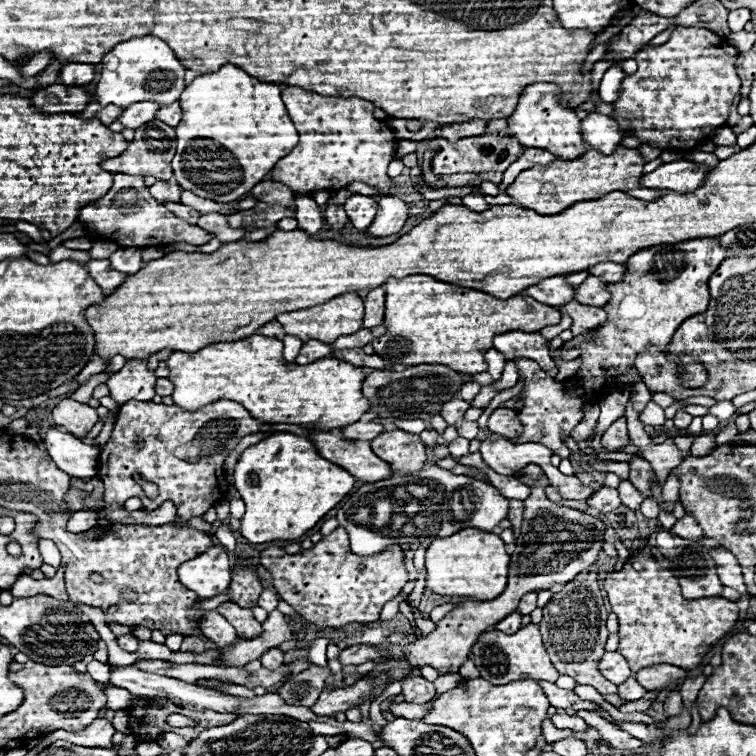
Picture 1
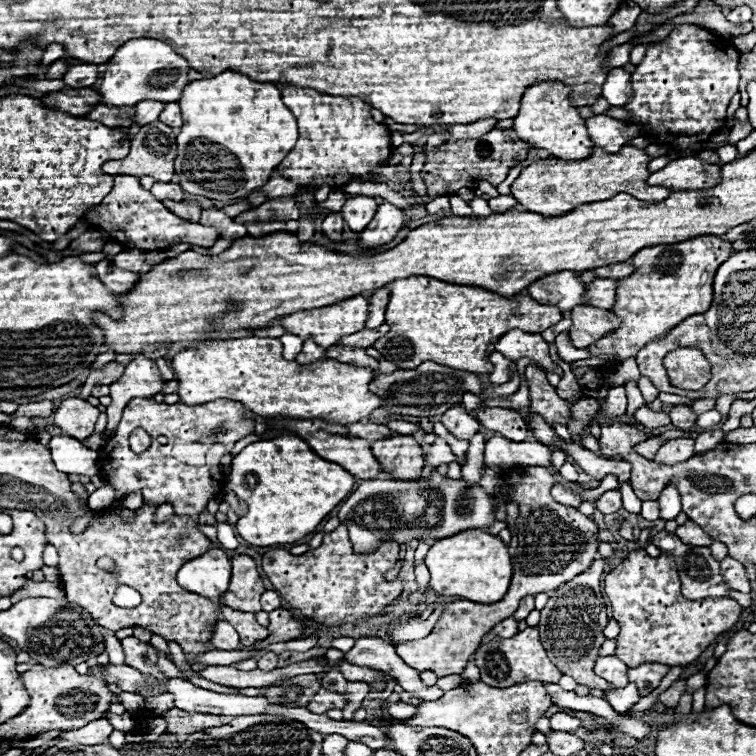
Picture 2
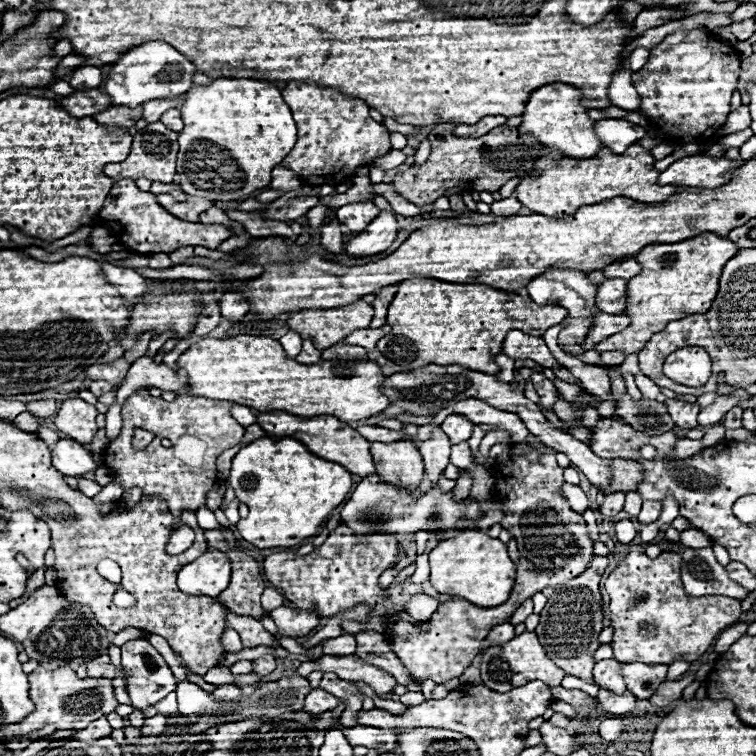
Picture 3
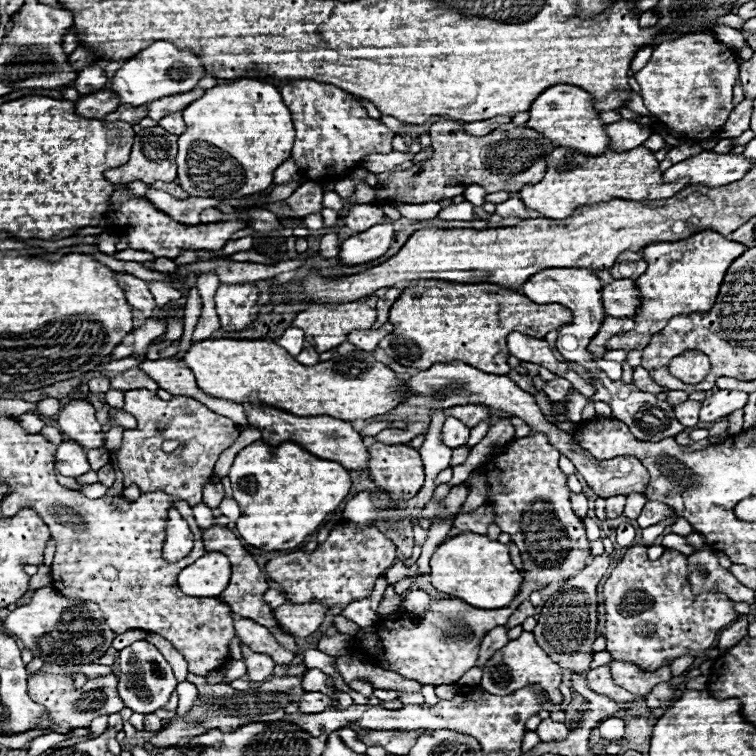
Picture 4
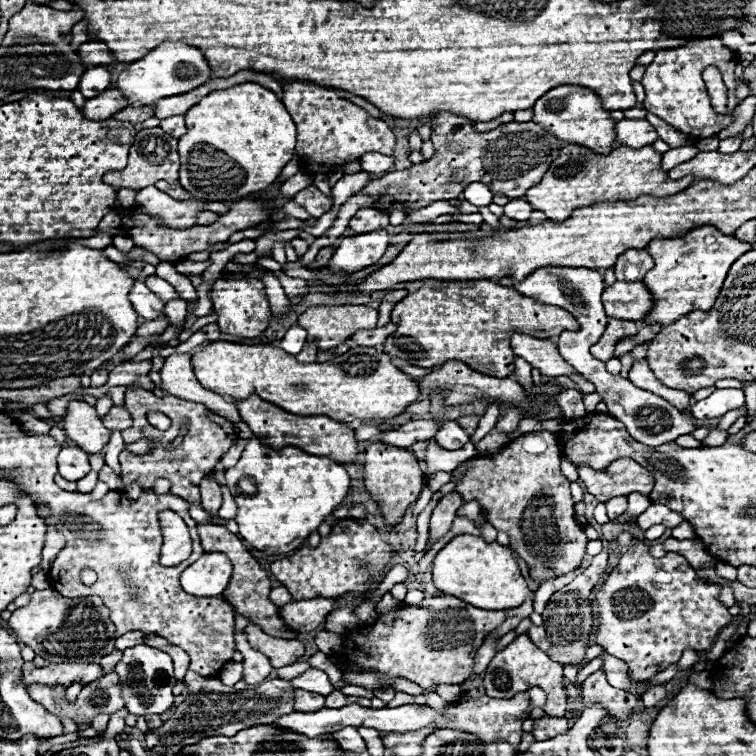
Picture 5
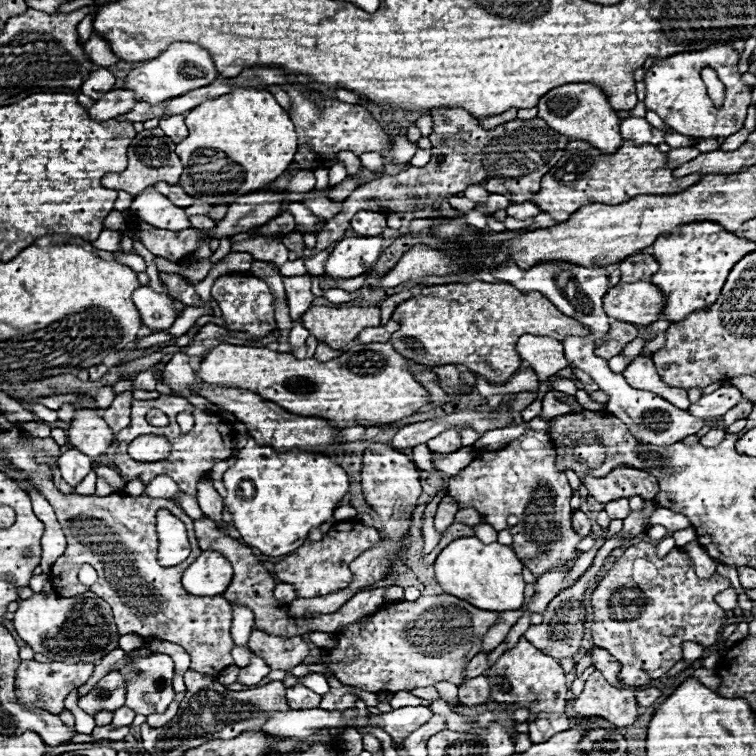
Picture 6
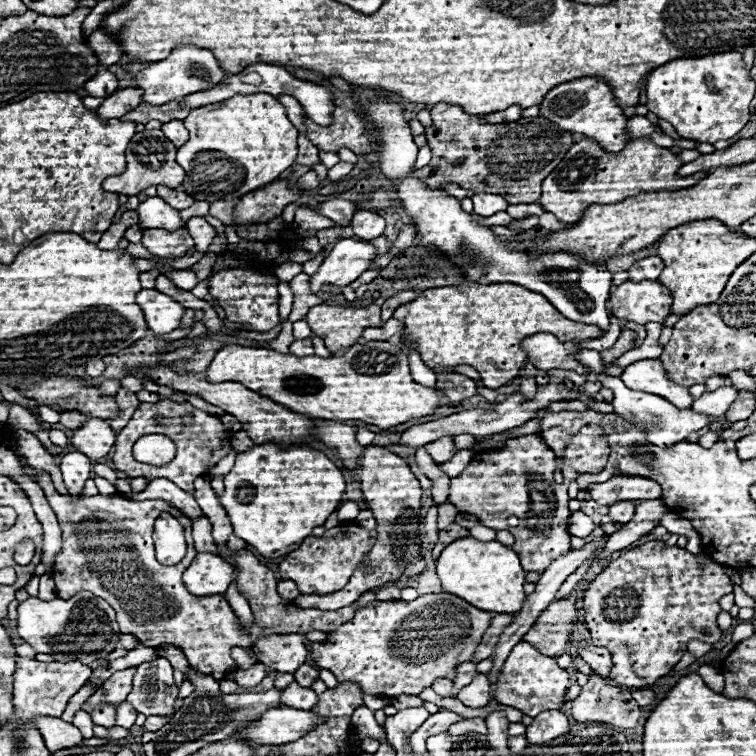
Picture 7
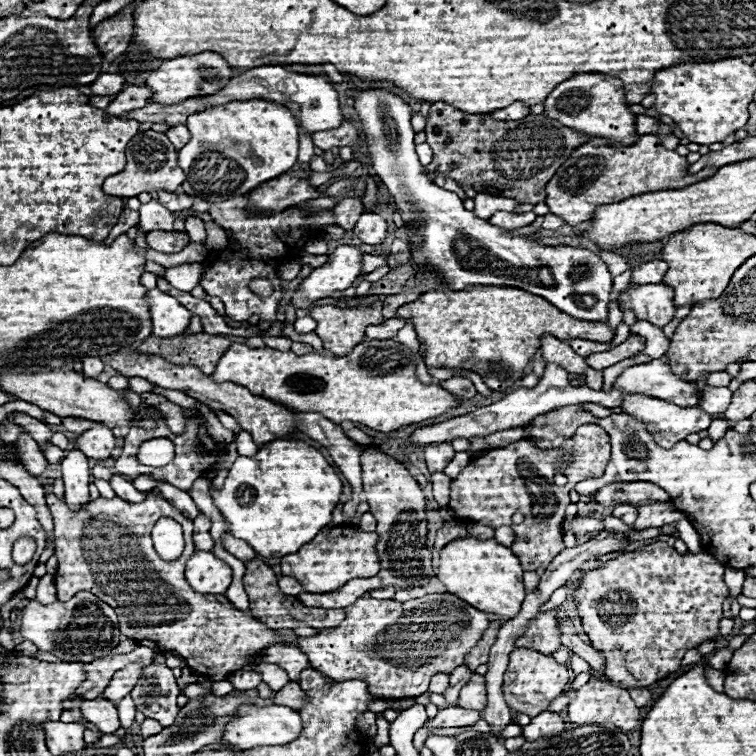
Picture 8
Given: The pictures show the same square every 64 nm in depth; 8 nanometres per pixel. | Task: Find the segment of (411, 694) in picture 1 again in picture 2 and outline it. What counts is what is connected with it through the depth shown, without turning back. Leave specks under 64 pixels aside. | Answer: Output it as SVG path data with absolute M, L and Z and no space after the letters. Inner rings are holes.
M364 636L356 640L354 648L344 656L348 662L358 666L368 666L374 670L388 672L406 692L414 692L420 700L436 700L444 696L444 690L438 686L426 688L418 676L418 672L402 662L396 654L394 646L382 638Z

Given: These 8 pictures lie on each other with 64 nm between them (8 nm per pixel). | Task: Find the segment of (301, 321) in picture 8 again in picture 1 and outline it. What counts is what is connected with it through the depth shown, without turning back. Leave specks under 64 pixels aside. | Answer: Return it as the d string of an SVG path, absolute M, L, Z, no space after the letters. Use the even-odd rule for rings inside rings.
M288 334L282 338L282 342L284 342L284 360L286 360L286 362L294 362L304 342L302 342L300 338L288 336Z

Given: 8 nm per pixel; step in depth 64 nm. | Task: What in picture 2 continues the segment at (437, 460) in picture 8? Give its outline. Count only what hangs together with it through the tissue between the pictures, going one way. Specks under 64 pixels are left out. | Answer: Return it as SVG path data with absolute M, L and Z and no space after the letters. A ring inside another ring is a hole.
M452 406L452 408L448 408L448 410L442 414L442 424L444 424L446 430L448 430L452 436L456 436L458 440L470 440L470 438L478 432L478 428L480 428L478 420L474 420L472 416L468 416L462 406Z

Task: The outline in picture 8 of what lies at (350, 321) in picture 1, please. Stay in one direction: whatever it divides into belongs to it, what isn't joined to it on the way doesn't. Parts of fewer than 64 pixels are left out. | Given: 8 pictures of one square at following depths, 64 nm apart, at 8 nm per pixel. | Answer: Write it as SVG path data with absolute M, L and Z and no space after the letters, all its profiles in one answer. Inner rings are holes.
M376 300L368 306L360 308L338 308L338 306L314 306L310 316L316 318L316 334L322 338L324 348L334 356L350 354L360 340L364 340L364 332L370 324L380 324L382 318L382 302Z

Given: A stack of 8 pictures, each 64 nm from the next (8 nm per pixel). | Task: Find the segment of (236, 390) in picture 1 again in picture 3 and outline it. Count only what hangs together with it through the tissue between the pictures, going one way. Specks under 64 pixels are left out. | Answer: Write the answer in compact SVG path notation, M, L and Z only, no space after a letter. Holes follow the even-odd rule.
M236 336L236 338L222 338L222 340L204 338L192 344L178 358L178 366L188 370L188 380L190 380L188 394L244 404L258 412L286 410L288 414L302 416L302 418L328 414L328 416L336 416L342 422L356 422L356 420L376 416L390 406L388 396L380 392L380 384L384 384L386 374L382 372L376 360L320 360L318 364L306 366L286 358L286 352L280 346L280 342L264 336Z

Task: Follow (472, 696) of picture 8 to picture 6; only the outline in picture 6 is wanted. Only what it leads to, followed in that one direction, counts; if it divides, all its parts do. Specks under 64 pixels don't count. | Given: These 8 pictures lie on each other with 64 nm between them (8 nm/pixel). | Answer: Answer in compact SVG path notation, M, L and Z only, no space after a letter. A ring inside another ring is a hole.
M476 676L460 684L460 694L458 694L460 704L476 706L476 704L484 704L488 698L490 698L490 688L488 688L486 676Z

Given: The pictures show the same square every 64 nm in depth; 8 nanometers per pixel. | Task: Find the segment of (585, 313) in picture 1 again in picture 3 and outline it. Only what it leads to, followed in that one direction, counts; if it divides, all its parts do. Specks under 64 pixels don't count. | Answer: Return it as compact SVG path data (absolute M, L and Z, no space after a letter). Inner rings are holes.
M598 312L594 316L594 326L592 326L590 334L586 336L582 348L584 350L594 350L594 346L600 344L600 340L606 340L608 336L628 328L628 322L630 322L628 316L610 316L606 312Z

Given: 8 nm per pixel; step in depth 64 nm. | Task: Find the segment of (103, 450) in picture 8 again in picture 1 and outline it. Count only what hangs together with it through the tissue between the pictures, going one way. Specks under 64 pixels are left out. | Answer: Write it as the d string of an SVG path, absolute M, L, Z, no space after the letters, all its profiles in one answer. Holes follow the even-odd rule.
M64 398L52 410L52 418L58 426L66 428L76 438L84 438L92 430L92 426L98 422L98 412L96 412L96 408L92 408L88 404L76 402L72 398Z

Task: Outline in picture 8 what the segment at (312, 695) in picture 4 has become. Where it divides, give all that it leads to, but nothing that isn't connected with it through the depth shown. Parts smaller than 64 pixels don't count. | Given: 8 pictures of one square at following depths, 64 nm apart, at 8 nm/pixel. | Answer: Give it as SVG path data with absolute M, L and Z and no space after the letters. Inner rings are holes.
M288 682L282 690L274 694L274 704L288 704L288 708L302 708L306 704L306 694L298 682Z

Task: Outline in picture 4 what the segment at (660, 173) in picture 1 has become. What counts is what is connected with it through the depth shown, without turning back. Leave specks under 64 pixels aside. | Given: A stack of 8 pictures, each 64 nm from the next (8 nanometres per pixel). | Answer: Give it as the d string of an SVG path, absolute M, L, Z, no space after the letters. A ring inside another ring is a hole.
M700 152L680 164L674 164L664 172L664 180L672 182L678 178L690 178L692 184L706 186L726 186L744 176L748 168L752 168L754 160L742 154L716 154L716 152Z

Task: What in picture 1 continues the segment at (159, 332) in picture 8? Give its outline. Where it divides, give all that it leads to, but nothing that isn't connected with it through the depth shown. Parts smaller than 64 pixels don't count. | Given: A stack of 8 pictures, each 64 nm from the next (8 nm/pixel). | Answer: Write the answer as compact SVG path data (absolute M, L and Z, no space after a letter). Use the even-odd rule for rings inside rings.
M90 260L86 262L90 276L104 288L104 290L116 290L120 288L120 284L124 284L124 280L128 278L128 274L124 272L116 272L110 268L110 260Z

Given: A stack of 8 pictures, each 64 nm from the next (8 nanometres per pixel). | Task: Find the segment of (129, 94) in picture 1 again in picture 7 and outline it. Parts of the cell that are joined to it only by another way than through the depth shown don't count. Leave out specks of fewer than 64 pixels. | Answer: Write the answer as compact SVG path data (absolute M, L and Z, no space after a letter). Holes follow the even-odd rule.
M180 46L172 52L172 56L144 68L134 80L136 80L136 86L144 90L144 102L168 104L168 100L176 100L176 98L188 96L192 92L208 90L208 88L212 88L212 84L220 84L220 80L224 80L224 76L226 76L226 72L222 70L222 66L218 64L216 56L210 50L202 50L202 48L194 48L194 46Z

